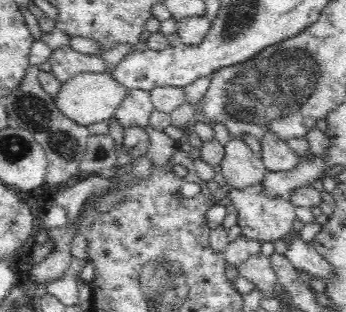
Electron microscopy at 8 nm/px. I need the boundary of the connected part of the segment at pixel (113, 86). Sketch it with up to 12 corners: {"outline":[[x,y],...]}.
{"outline":[[111,73],[75,74],[54,101],[87,127],[114,118],[127,88]]}

